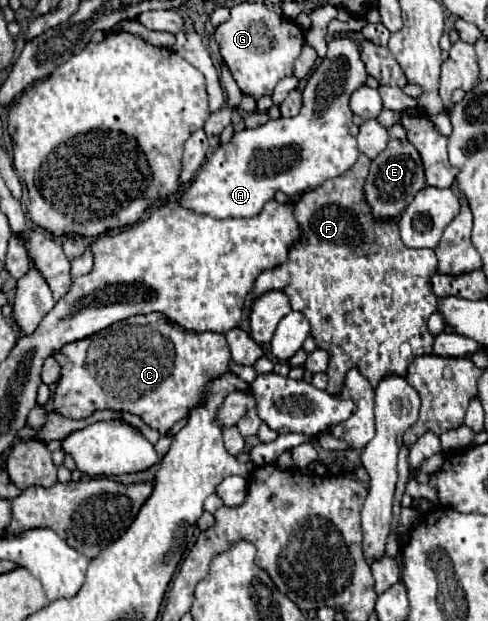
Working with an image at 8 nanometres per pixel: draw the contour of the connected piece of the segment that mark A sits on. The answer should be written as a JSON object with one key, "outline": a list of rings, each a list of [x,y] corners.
{"outline":[[[348,35],[332,37],[326,57],[308,77],[302,91],[300,113],[292,119],[280,117],[256,129],[234,133],[228,145],[220,145],[212,153],[178,203],[198,215],[216,219],[254,217],[262,211],[266,201],[274,199],[276,191],[294,199],[316,189],[326,179],[342,175],[360,155],[356,137],[350,135],[352,113],[348,101],[350,93],[354,93],[358,85],[364,85],[366,77],[368,73],[360,59],[358,41]]]}

